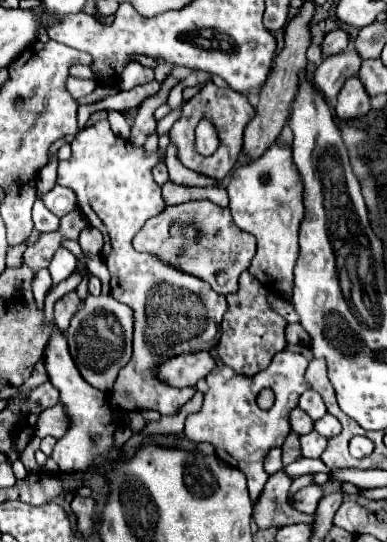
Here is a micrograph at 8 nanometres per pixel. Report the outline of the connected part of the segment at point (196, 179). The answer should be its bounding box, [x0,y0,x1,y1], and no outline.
[165,142,217,186]

